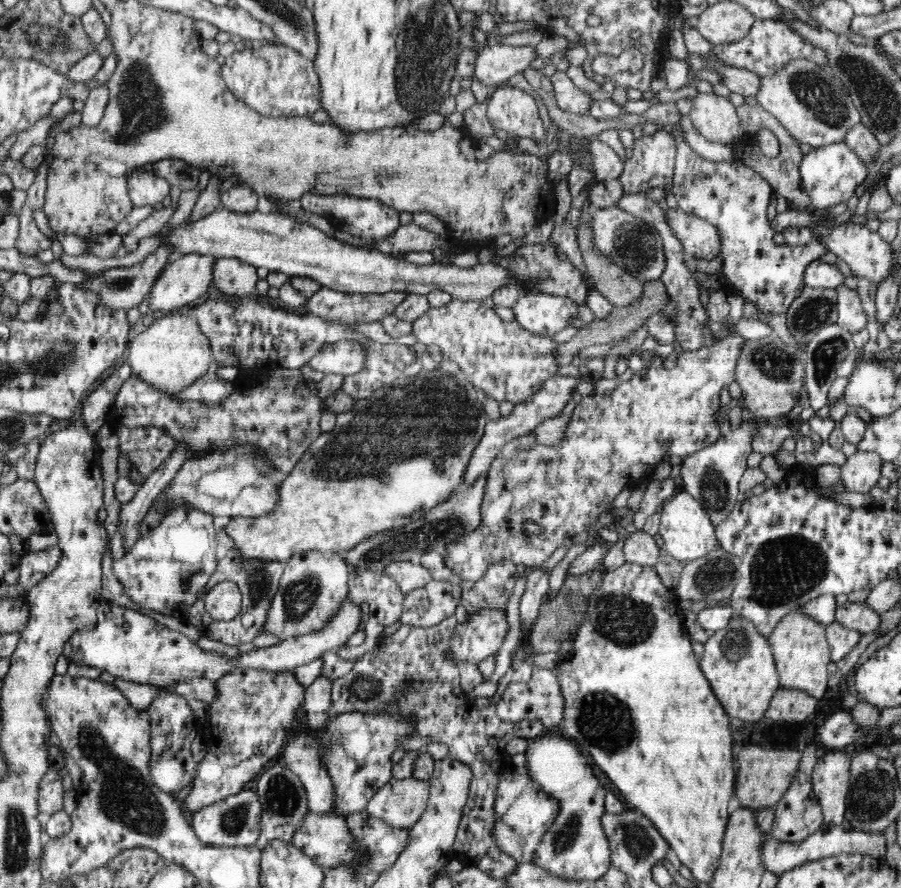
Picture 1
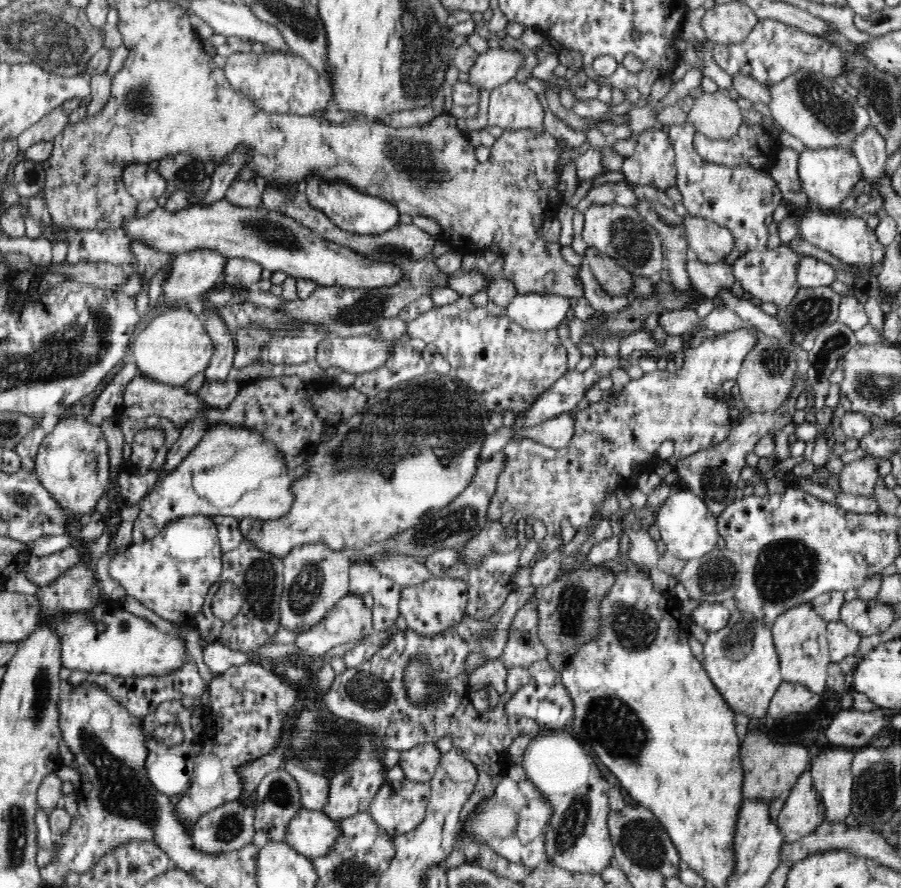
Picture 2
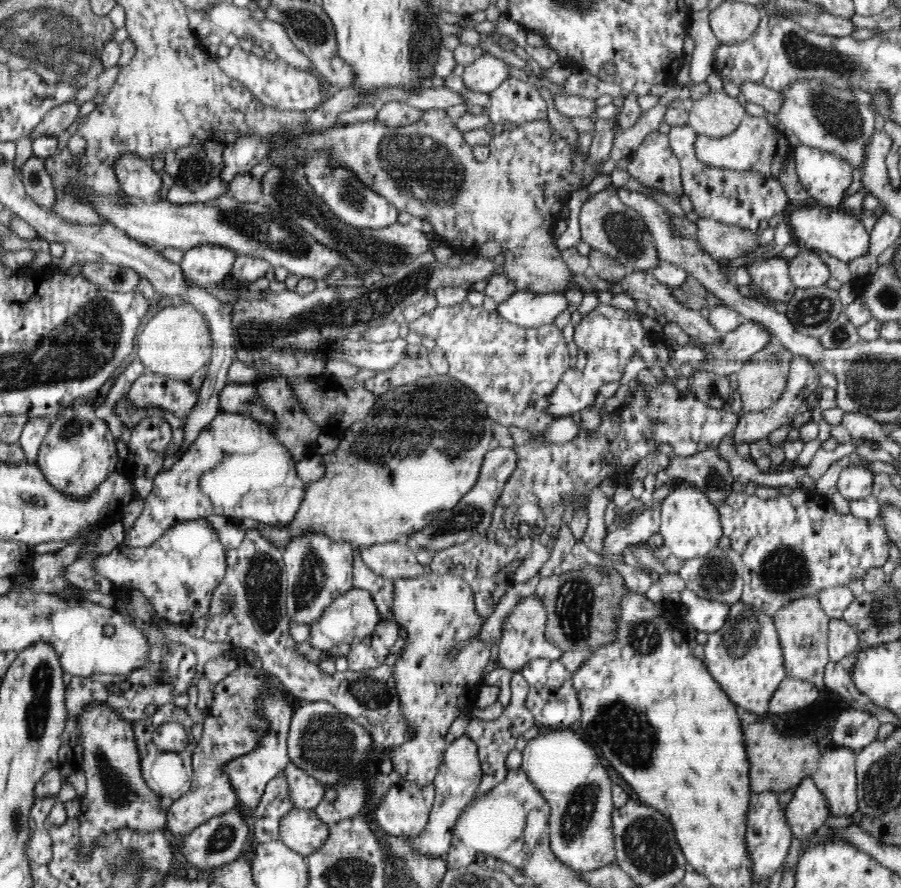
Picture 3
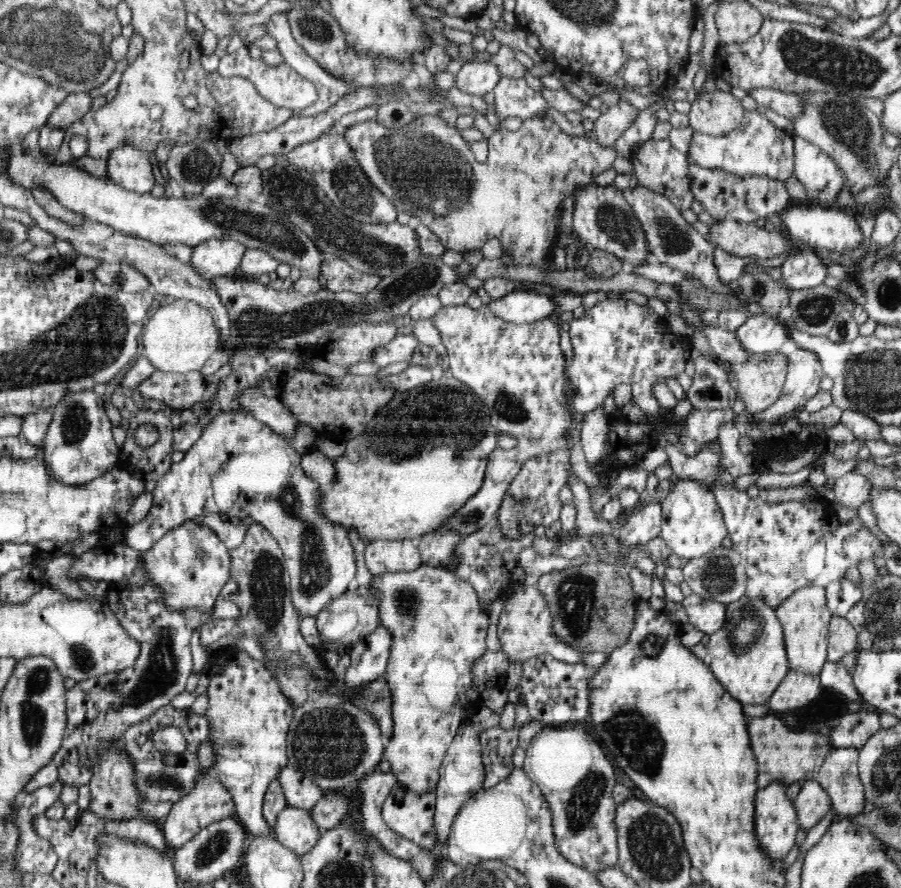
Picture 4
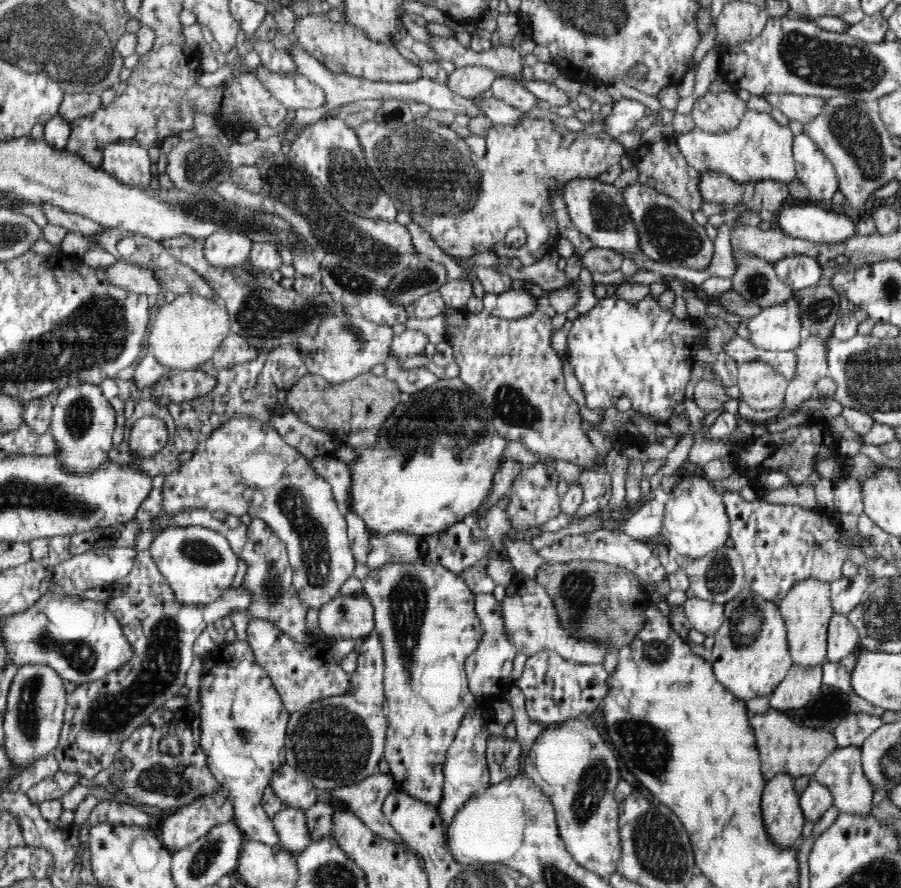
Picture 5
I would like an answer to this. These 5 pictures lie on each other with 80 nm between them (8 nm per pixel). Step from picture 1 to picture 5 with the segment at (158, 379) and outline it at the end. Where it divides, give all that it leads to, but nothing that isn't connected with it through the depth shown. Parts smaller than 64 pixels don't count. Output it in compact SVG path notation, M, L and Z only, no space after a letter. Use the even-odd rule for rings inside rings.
M187 293L186 295L178 295L173 302L165 303L156 318L150 326L148 334L148 347L146 351L153 354L158 363L170 371L192 371L197 370L208 360L211 360L213 354L220 348L221 342L226 336L232 334L229 329L230 312L226 309L224 301L214 293L212 297L202 297L200 293Z

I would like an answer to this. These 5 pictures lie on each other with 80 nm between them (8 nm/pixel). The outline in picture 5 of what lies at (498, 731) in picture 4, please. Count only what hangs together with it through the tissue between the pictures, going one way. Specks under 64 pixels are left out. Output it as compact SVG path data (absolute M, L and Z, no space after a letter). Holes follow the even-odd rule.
M490 736L486 748L487 765L490 770L491 785L519 774L519 758L522 754L520 742L505 736Z

